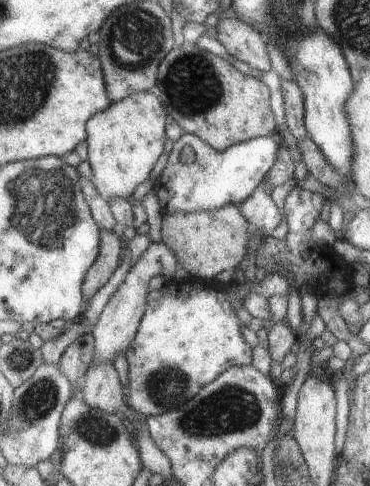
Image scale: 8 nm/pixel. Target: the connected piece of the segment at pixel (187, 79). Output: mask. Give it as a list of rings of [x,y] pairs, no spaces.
[[[182,42],[159,61],[153,94],[182,133],[196,135],[216,151],[258,136],[276,136],[268,87],[257,75],[243,75],[219,56]]]

